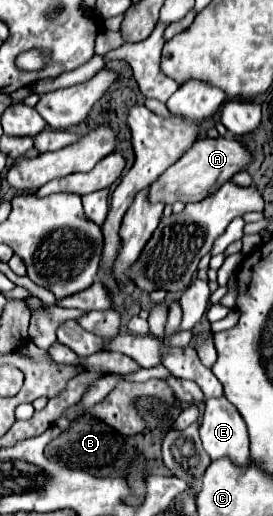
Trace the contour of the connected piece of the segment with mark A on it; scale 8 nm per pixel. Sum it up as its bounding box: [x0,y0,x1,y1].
[149,138,251,204]

